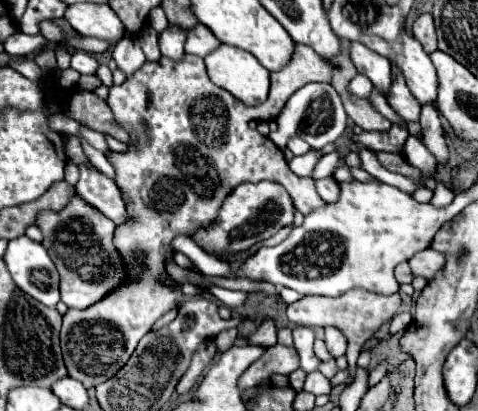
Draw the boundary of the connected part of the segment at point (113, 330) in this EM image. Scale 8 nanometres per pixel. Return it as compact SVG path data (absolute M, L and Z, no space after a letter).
M296 45L296 51L294 51L294 55L292 55L292 63L288 63L288 67L284 67L284 69L272 73L270 97L268 97L260 107L248 107L248 105L244 105L242 101L238 101L234 95L230 95L226 89L214 85L214 83L208 79L204 59L202 59L202 57L196 57L196 55L184 55L182 61L170 61L170 59L166 59L166 57L160 57L160 61L156 61L156 63L144 63L144 65L142 65L142 67L140 67L130 79L126 79L122 85L112 85L112 87L110 87L106 103L108 103L108 107L112 109L116 123L118 123L122 129L126 129L128 135L132 135L132 133L136 135L136 141L132 141L132 137L130 137L130 141L126 143L126 151L120 153L120 151L112 151L112 149L108 149L110 155L106 155L108 161L112 163L112 167L116 169L116 183L118 183L118 187L120 187L120 191L122 191L122 201L124 201L124 205L126 205L126 215L128 215L126 221L120 223L120 225L116 225L116 231L114 231L114 233L116 233L116 235L114 235L116 251L118 251L118 255L120 255L120 257L124 259L124 263L126 263L126 279L124 279L124 283L118 285L118 289L112 289L108 295L104 295L104 297L102 297L100 301L96 301L94 305L86 307L86 309L68 309L68 311L64 313L64 317L62 317L62 331L60 331L60 345L62 345L62 357L64 357L64 363L66 363L68 375L70 375L72 379L82 381L84 387L90 389L90 387L96 387L96 385L104 383L106 379L114 377L114 375L126 365L126 361L130 359L130 355L132 355L132 351L136 349L138 341L140 341L140 339L152 329L152 325L154 325L162 315L166 315L168 311L172 311L172 309L178 307L178 301L180 301L182 295L184 295L184 293L182 293L182 287L180 287L178 283L174 283L174 285L160 283L160 277L162 277L162 275L168 275L168 271L166 271L166 261L172 259L172 255L174 255L172 239L174 239L176 235L192 237L198 229L212 225L212 223L216 221L216 217L218 217L218 211L220 211L224 199L230 195L230 191L232 191L236 185L240 185L240 183L244 183L244 181L252 181L252 183L256 183L256 181L264 181L264 179L266 179L266 181L276 181L276 183L280 183L280 185L285 187L288 193L292 195L292 199L294 199L294 203L296 203L296 207L298 207L298 211L300 211L302 215L312 213L316 207L328 205L326 201L322 201L322 197L318 197L318 191L316 191L315 187L316 181L314 181L312 177L298 177L296 173L292 173L290 167L288 167L288 163L286 163L286 159L284 159L284 155L282 155L282 151L280 151L270 139L262 137L258 131L252 131L252 129L248 127L248 123L250 123L252 119L276 119L276 117L280 115L282 107L286 105L286 101L290 99L290 95L292 95L294 91L298 91L304 83L310 83L310 81L330 81L330 79L332 79L332 73L334 73L334 65L328 63L322 55L318 55L312 47L308 47L308 45Z

